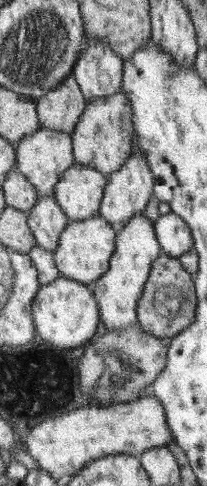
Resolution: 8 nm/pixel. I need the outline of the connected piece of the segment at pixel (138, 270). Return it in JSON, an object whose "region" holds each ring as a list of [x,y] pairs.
{"region":[[[143,212],[133,215],[131,221],[118,231],[116,247],[117,250],[110,262],[110,269],[92,285],[95,296],[100,302],[102,331],[126,330],[129,325],[139,324],[139,299],[143,295],[145,285],[149,282],[153,261],[163,254],[163,247],[157,239],[155,222]]]}

